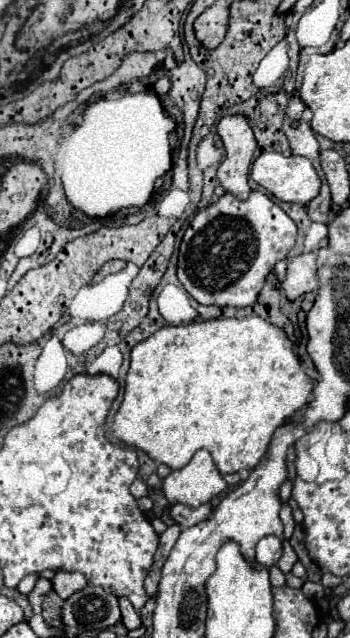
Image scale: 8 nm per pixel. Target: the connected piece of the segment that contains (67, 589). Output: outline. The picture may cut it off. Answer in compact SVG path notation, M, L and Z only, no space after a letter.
M57 572L51 580L53 584L53 590L63 598L67 600L71 594L83 590L87 586L87 580L85 576L81 576L79 572Z

